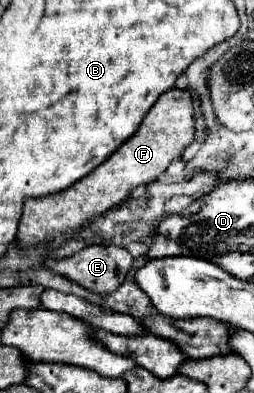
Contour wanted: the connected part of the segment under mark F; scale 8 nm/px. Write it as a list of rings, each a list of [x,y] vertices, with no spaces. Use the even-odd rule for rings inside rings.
[[[177,87],[165,91],[149,109],[139,129],[105,163],[101,163],[97,169],[93,169],[89,175],[85,175],[65,191],[25,199],[17,231],[17,245],[29,247],[43,241],[53,247],[61,245],[61,241],[69,239],[91,219],[107,213],[111,207],[125,201],[135,187],[157,179],[169,167],[169,163],[185,151],[185,147],[193,141],[193,135],[195,113],[191,93]]]

